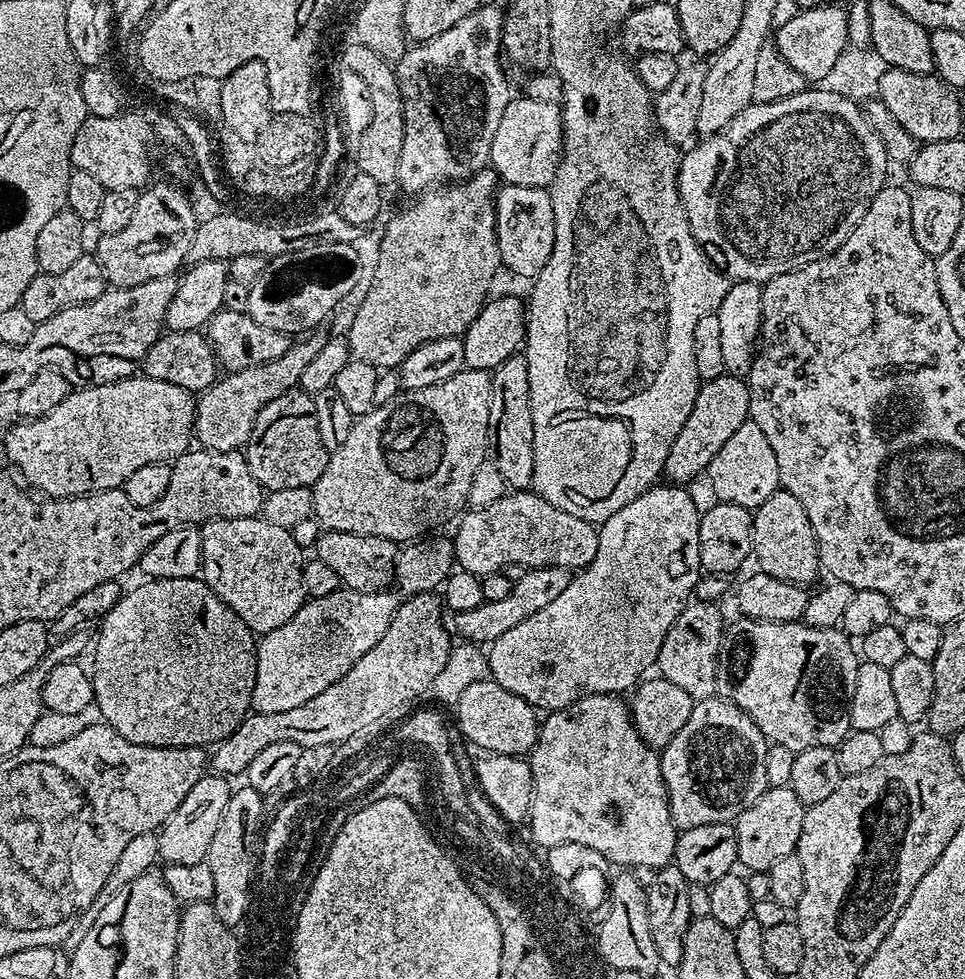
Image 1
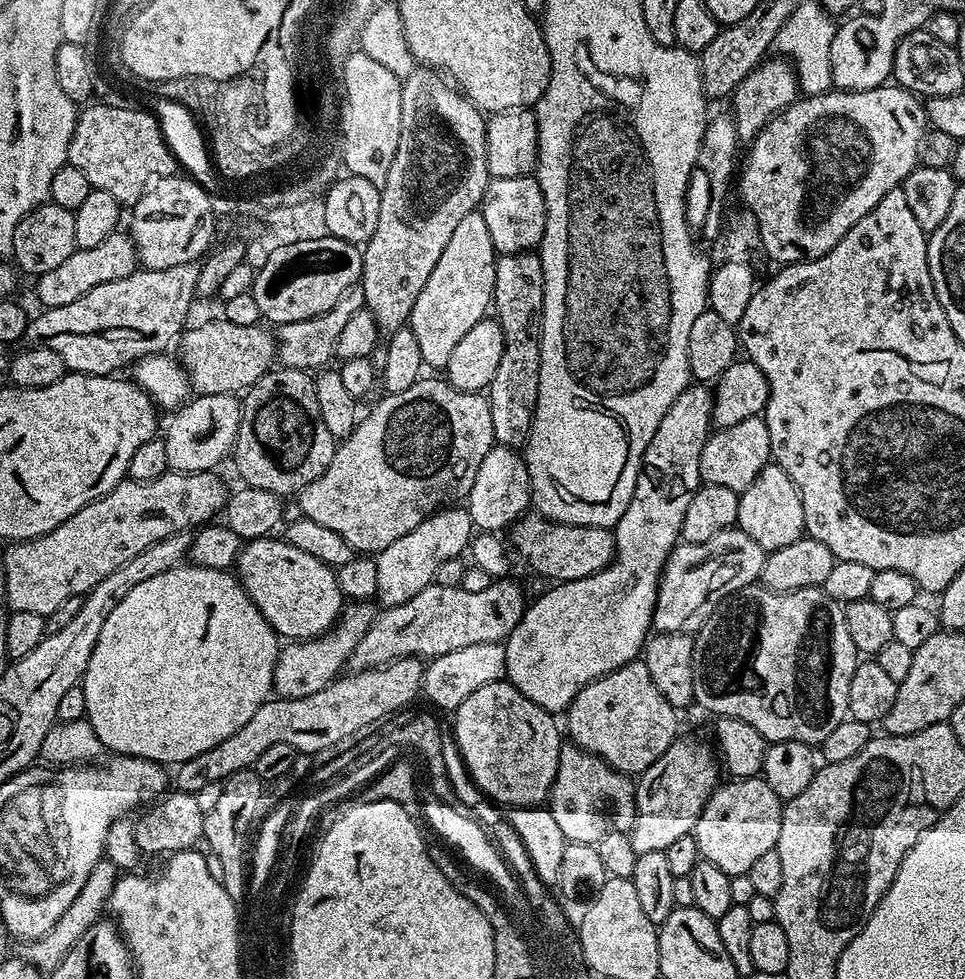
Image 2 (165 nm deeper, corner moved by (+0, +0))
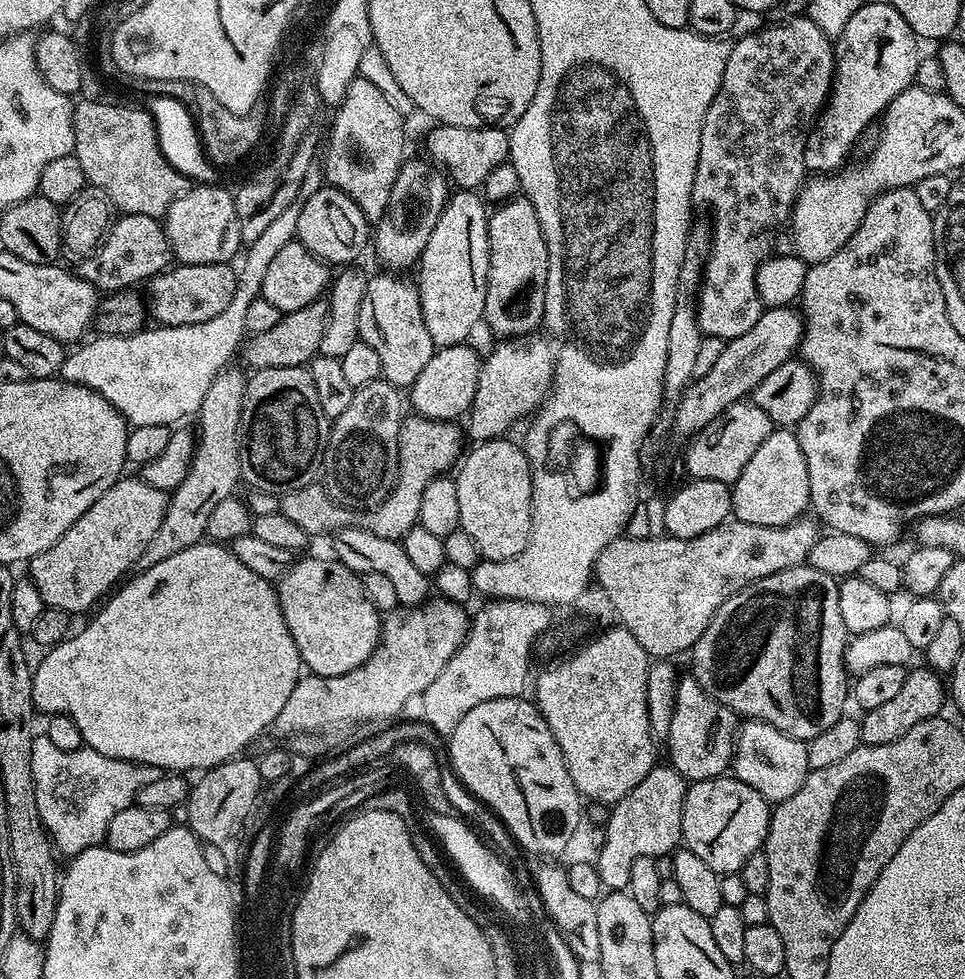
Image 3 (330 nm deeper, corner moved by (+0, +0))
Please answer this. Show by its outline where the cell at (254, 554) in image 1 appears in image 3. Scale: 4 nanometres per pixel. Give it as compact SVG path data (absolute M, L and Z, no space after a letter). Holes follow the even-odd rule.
M308 556L297 559L288 572L278 582L280 605L286 618L286 626L298 646L300 663L314 676L341 676L358 666L362 666L372 656L372 651L380 642L382 614L366 598L364 581L341 560L324 556Z

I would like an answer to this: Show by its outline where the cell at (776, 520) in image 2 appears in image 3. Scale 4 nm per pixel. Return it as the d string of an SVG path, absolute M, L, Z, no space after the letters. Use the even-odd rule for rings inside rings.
M773 427L772 432L758 446L758 451L746 470L731 485L732 516L754 526L786 526L795 524L810 508L810 474L806 474L806 456L792 428Z

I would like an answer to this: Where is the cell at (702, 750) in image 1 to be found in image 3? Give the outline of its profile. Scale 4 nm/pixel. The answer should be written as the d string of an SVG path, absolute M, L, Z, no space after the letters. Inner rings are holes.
M657 766L616 804L611 805L603 825L605 844L595 865L605 889L624 890L630 882L630 866L643 856L667 856L677 851L682 837L682 810L688 784L671 766Z

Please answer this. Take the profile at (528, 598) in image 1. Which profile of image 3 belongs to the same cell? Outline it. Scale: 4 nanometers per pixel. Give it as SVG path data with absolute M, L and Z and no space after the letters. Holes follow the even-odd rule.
M429 598L415 608L396 607L383 617L380 642L365 664L341 676L301 675L290 690L290 699L282 706L274 730L284 736L287 732L325 734L331 728L344 728L347 724L368 724L371 720L388 722L408 703L423 696L426 686L442 674L442 666L468 637L470 612L463 604L443 598Z

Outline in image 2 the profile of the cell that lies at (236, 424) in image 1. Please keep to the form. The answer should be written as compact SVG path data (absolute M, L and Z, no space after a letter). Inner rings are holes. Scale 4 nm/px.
M233 394L193 395L171 413L168 425L163 425L162 439L166 442L166 462L174 472L210 472L236 446L240 425L241 401Z

